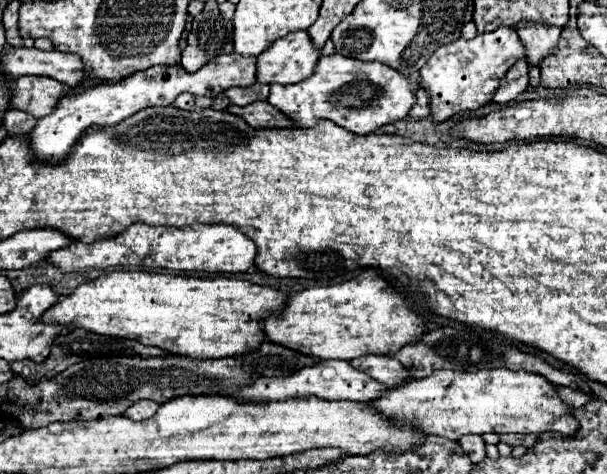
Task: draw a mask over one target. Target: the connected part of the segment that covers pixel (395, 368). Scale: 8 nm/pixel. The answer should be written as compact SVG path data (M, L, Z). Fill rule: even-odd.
M360 356L350 360L350 364L386 386L396 386L408 378L408 370L388 356Z

